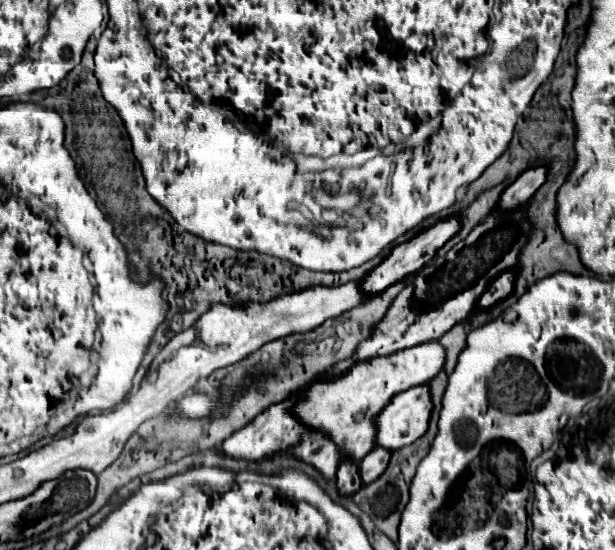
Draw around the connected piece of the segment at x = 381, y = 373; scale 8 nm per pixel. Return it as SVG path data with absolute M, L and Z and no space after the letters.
M438 342L420 344L408 350L400 350L388 358L374 358L372 362L360 362L344 378L312 384L302 392L294 406L294 414L314 430L326 432L340 444L340 452L352 454L360 462L376 446L376 418L388 406L388 402L414 386L430 382L444 370L446 352Z

